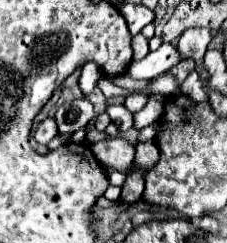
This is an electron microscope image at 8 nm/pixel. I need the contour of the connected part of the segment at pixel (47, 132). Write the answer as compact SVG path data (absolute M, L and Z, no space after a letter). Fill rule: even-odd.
M47 118L47 120L43 120L41 124L39 124L39 128L35 130L35 140L39 142L39 144L49 144L49 140L51 138L55 138L57 136L57 126L55 126L55 120L53 118Z

